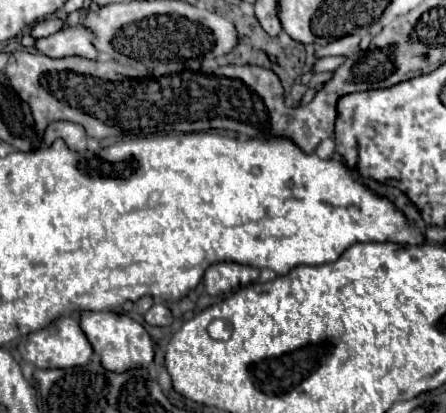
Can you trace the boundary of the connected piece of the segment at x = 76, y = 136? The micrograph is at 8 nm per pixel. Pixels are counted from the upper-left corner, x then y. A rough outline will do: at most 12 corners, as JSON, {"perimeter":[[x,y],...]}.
{"perimeter":[[51,122],[43,138],[63,138],[71,150],[85,150],[85,128],[73,122]]}

